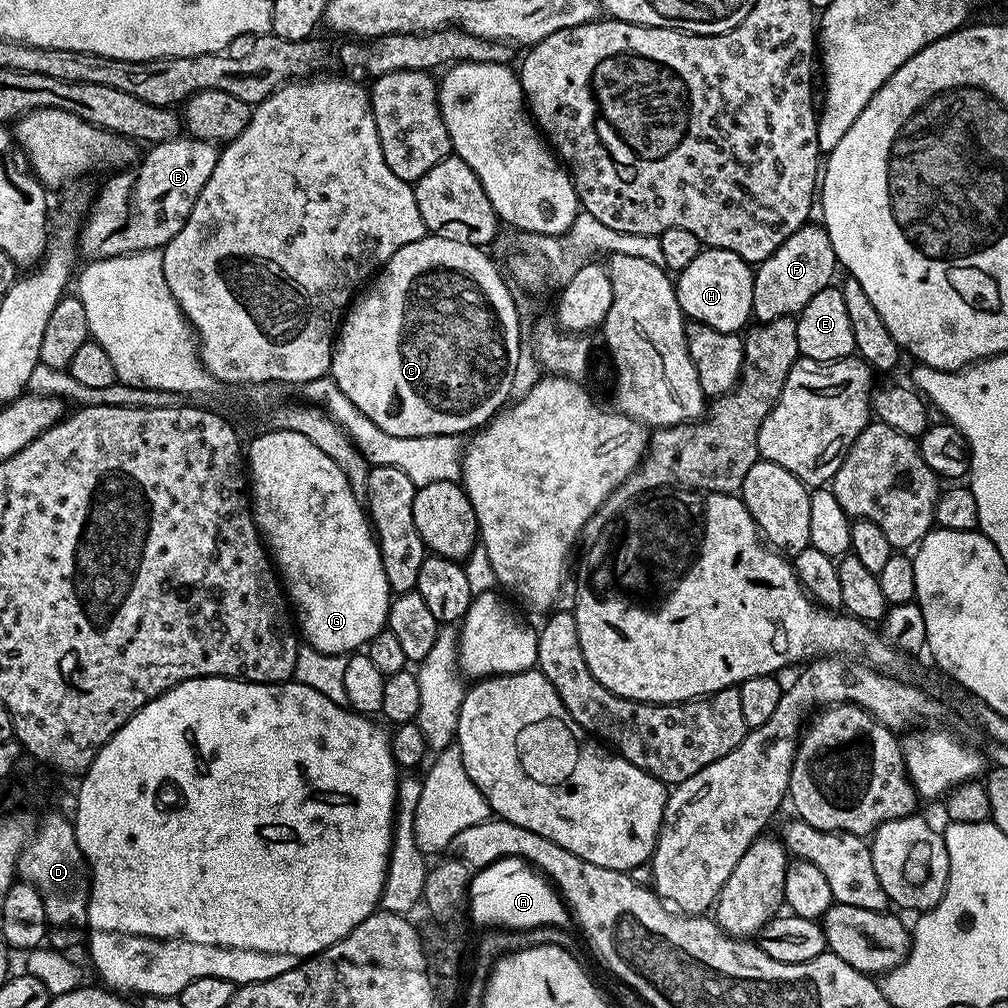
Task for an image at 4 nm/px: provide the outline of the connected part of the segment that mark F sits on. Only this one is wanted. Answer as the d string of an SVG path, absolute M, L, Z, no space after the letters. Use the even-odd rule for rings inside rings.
M819 223L803 224L778 250L763 262L755 265L754 302L752 314L757 321L767 322L783 316L795 317L818 294L818 290L833 283L832 275L838 272L838 261L828 232Z

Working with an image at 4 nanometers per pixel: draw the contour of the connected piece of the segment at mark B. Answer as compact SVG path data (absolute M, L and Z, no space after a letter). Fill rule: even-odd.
M187 134L175 136L173 140L161 144L153 144L147 151L145 156L143 153L135 161L134 166L117 171L113 175L116 177L101 190L100 197L91 201L86 219L78 232L78 252L85 261L105 260L166 247L174 234L178 234L178 230L186 226L186 218L190 218L190 210L194 210L194 202L198 202L198 194L202 194L210 174L214 174L214 166L220 157L220 148L217 145L196 140Z

